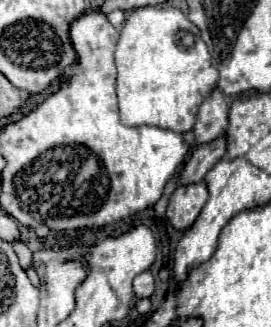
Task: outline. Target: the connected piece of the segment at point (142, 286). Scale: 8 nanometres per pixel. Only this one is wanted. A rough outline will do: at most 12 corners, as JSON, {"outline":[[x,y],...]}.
{"outline":[[150,271],[134,279],[136,297],[150,297],[154,291],[154,277]]}

